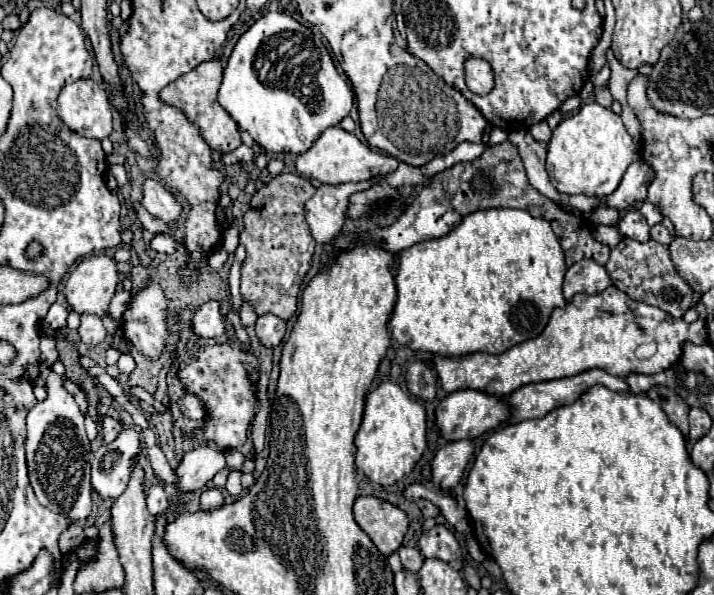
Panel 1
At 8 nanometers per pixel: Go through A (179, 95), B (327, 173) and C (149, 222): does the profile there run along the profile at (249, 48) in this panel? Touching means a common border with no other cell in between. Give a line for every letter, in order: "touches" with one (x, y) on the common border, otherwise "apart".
A: touches (221, 105)
B: touches (317, 137)
C: apart

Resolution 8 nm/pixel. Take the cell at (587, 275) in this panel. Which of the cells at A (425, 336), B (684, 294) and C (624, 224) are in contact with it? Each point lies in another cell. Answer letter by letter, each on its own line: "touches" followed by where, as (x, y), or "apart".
A: touches (562, 285)
B: touches (608, 275)
C: apart

